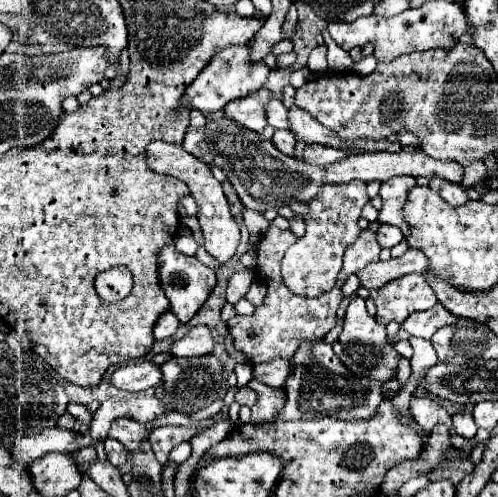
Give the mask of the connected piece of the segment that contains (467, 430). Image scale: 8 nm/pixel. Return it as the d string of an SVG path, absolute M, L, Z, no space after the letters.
M459 412L453 416L453 428L459 436L463 438L473 438L477 434L477 426L475 426L475 420L471 416L465 416L465 412Z

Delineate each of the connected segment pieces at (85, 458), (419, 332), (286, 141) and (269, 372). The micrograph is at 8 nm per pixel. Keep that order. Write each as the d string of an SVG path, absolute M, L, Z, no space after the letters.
M83 448L83 450L77 454L75 466L79 468L79 472L85 472L95 460L97 460L97 452L95 452L95 448Z
M435 304L435 308L431 308L431 310L415 312L413 316L409 316L401 324L401 328L405 328L411 336L419 336L419 338L429 340L439 328L451 326L451 324L457 324L457 316L453 316L441 304Z
M275 130L271 142L275 144L275 148L283 154L293 154L295 148L295 136L289 130Z
M271 360L265 364L253 364L253 378L271 388L281 388L287 376L289 376L289 360Z

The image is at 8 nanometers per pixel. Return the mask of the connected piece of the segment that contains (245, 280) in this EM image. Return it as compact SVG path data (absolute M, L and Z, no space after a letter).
M247 270L233 274L233 278L229 280L229 286L227 286L227 302L237 304L239 300L243 300L249 292L251 282L253 282L253 276Z

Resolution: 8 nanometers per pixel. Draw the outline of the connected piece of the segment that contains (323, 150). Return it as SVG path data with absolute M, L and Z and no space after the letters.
M305 146L305 162L317 164L317 166L327 166L333 162L339 162L345 156L351 156L353 152L343 152L331 146Z

